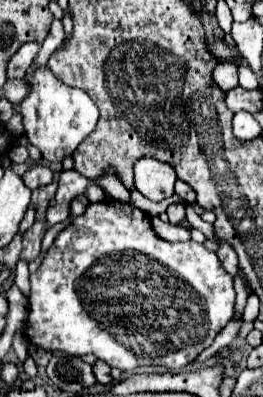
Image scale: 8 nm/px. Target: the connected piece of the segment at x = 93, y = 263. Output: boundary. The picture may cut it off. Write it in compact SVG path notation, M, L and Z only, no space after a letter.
M103 200L97 204L89 204L87 212L77 216L71 226L67 226L63 232L57 234L55 242L45 252L45 258L41 260L39 268L31 274L31 292L29 292L29 318L25 324L25 336L31 344L45 348L45 350L59 350L71 356L85 356L95 354L99 360L107 362L111 368L119 368L123 372L133 372L141 366L165 366L171 370L177 370L189 362L193 362L211 342L215 336L227 326L227 322L233 318L233 306L235 306L235 292L233 292L233 278L225 272L215 252L209 252L203 244L197 244L193 240L189 242L167 242L161 240L149 222L149 214L135 208L133 204L123 204L117 200Z

